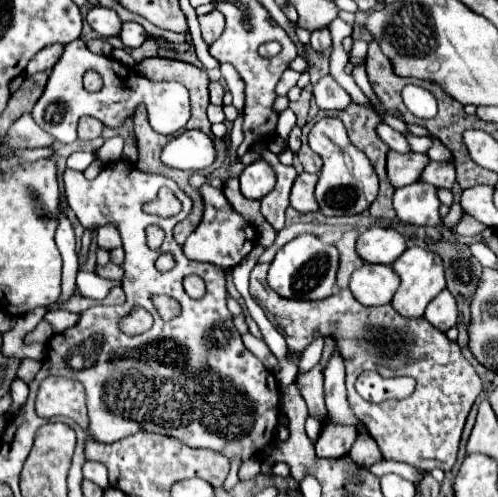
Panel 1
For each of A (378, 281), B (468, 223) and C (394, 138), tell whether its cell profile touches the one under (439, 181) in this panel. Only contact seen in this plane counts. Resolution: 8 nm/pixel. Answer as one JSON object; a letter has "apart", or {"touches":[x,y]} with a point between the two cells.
{"A":"apart","B":"apart","C":"apart"}

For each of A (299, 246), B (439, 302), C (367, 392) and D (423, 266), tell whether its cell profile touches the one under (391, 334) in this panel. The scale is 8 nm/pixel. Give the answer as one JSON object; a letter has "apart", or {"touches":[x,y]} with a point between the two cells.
{"A":{"touches":[291,298]},"B":{"touches":[433,325]},"C":{"touches":[384,377]},"D":{"touches":[402,315]}}

